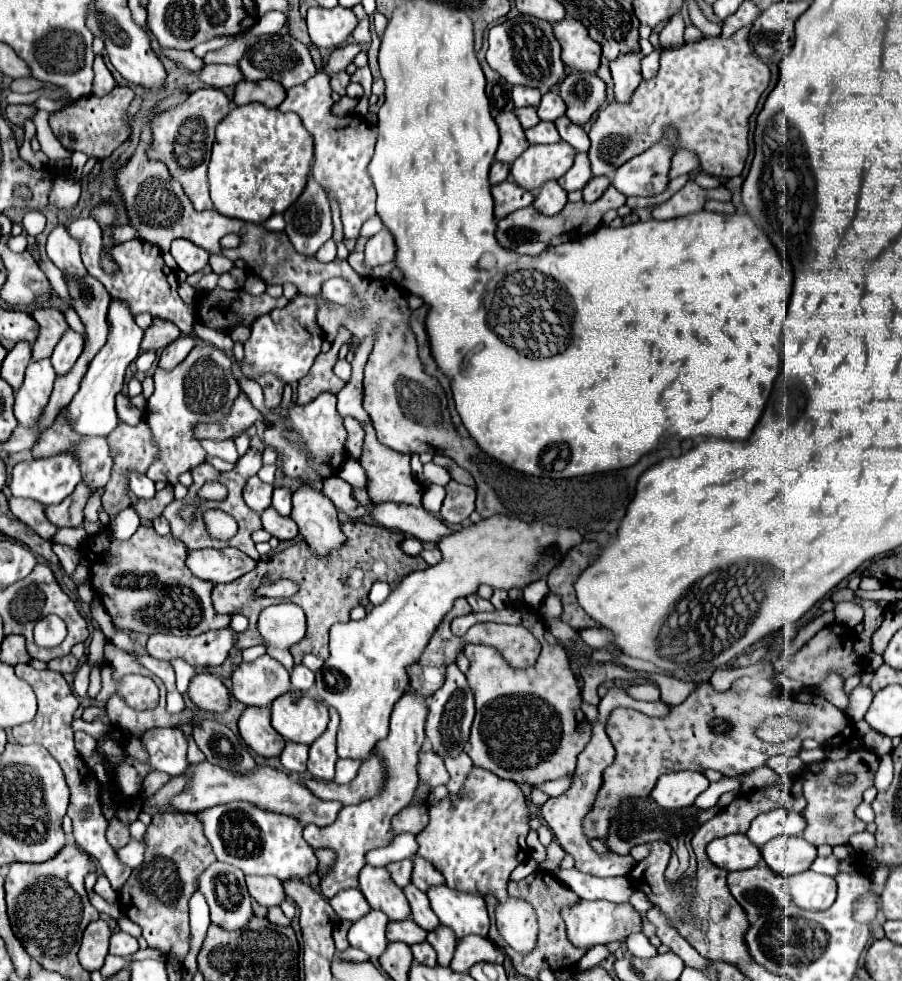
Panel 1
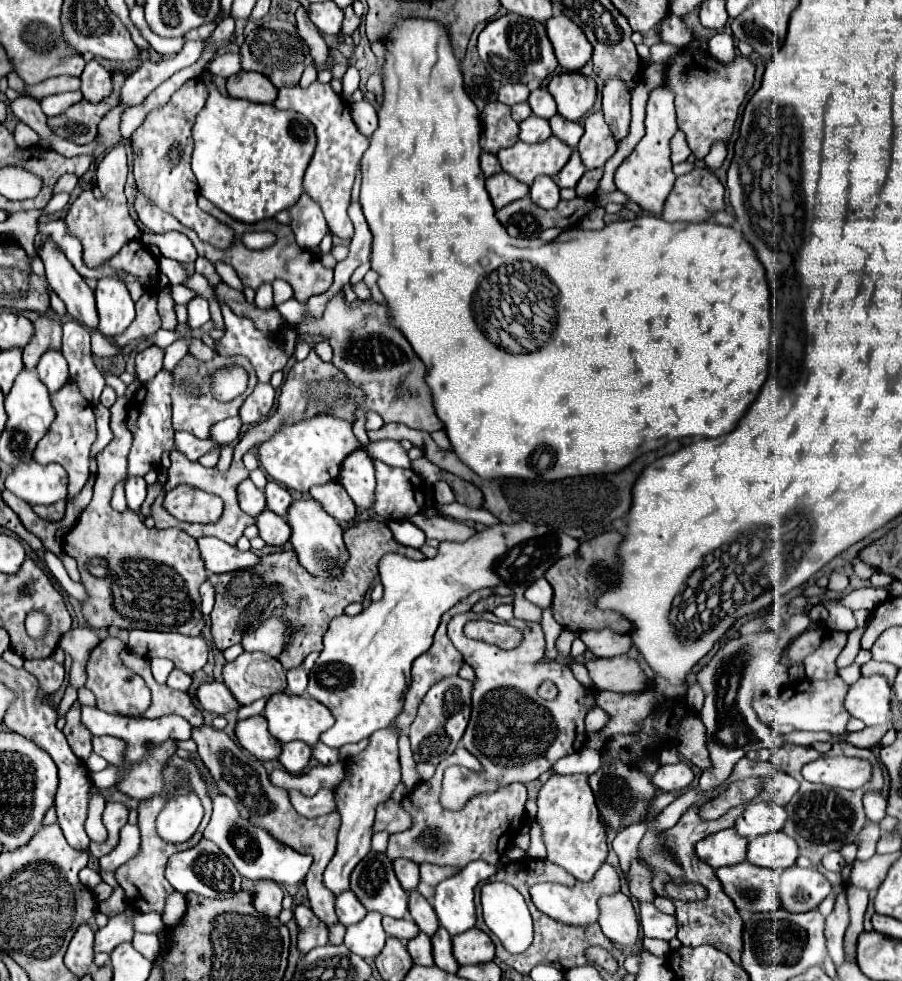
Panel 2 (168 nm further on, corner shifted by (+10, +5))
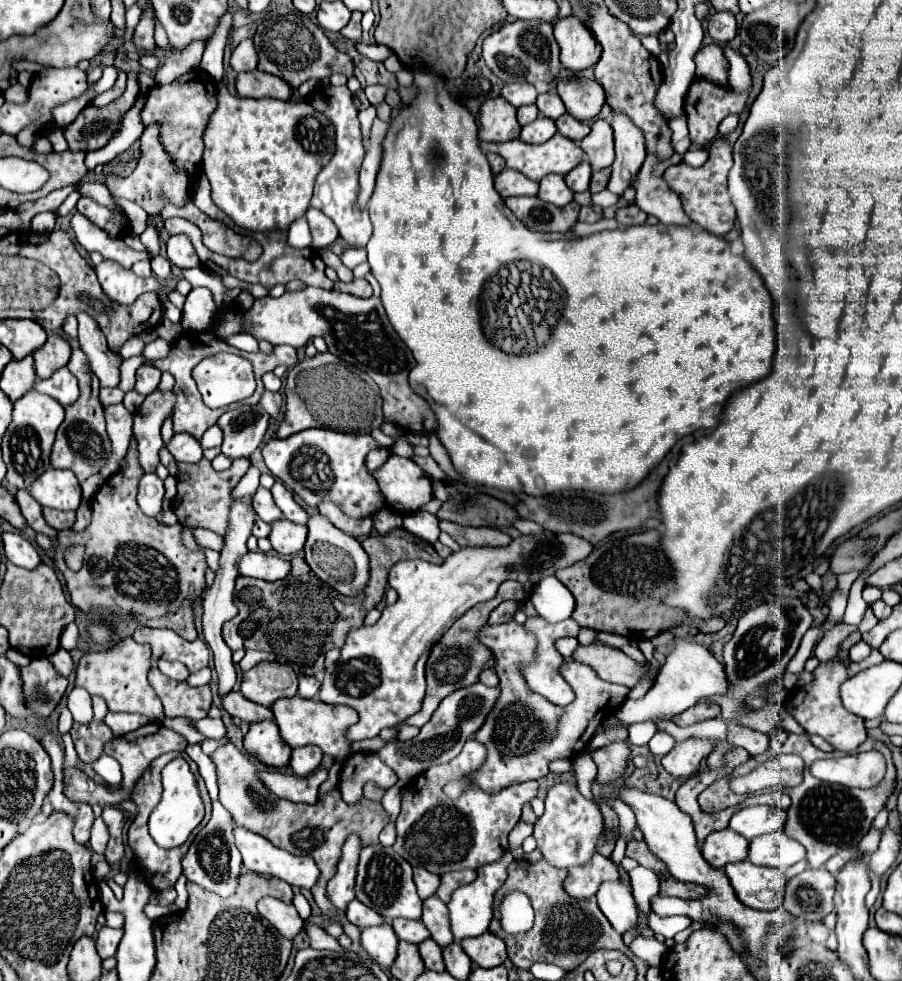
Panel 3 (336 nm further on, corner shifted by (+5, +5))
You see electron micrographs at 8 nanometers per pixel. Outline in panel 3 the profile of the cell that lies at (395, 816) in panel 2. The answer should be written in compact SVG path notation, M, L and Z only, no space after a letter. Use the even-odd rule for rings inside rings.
M225 744L225 746L217 748L215 754L211 756L211 760L217 764L219 800L231 812L235 824L239 824L259 836L265 836L277 848L283 848L295 856L311 856L319 864L321 872L323 872L323 880L313 888L315 902L325 916L343 924L345 934L353 942L351 950L355 954L359 954L361 952L361 942L359 942L361 930L357 926L353 926L345 916L339 916L339 912L335 912L331 908L329 900L325 898L327 896L325 886L327 886L327 880L333 878L337 872L337 862L341 860L341 848L349 834L357 834L361 838L363 846L371 846L377 842L379 832L389 822L381 802L359 800L355 804L347 804L347 802L343 802L341 792L335 788L335 790L323 794L323 798L319 798L319 802L313 806L293 804L289 800L279 800L279 798L271 796L271 792L267 792L267 788L263 788L263 782L257 778L257 770L251 764L251 760L245 754L241 754L233 744Z

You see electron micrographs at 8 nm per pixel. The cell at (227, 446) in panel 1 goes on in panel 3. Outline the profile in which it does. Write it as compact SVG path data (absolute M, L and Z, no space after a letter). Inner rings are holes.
M173 434L169 444L165 448L173 454L177 462L187 462L187 464L197 464L203 458L203 450L197 438L191 434Z

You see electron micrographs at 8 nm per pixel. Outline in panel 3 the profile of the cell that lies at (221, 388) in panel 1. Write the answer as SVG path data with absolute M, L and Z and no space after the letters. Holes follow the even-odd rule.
M155 390L151 396L145 398L141 408L133 414L137 460L145 472L153 472L159 464L159 450L163 448L161 424L165 416L173 412L175 400L173 392Z

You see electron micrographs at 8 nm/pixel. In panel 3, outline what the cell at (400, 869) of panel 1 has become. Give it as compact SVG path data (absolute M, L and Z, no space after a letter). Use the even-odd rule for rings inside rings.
M415 868L413 872L415 872L415 884L417 884L419 896L421 896L423 900L429 898L429 896L433 896L433 894L437 892L437 888L439 888L441 878L439 878L437 874L431 874L431 872L423 870L423 868Z

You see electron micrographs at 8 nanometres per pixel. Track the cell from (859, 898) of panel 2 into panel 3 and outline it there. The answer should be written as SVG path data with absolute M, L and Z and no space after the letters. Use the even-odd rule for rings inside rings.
M871 828L857 848L859 848L861 852L865 852L865 854L873 854L873 852L877 850L877 846L879 846L879 840L881 840L881 830Z

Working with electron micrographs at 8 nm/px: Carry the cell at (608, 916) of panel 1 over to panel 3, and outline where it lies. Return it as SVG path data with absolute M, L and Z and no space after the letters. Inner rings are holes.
M595 852L595 856L587 864L569 868L569 876L565 878L563 886L569 896L589 898L603 882L615 878L619 878L619 868L609 858Z

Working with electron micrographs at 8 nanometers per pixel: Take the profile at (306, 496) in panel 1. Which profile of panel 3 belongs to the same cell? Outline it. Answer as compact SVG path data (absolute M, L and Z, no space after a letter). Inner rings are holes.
M313 514L309 518L307 528L309 528L309 536L307 536L307 544L305 544L305 560L311 566L311 570L325 584L331 584L343 596L361 594L369 582L369 556L363 550L363 546L359 544L359 540L341 532L339 528L335 528L321 514ZM321 544L327 544L327 546L321 546Z

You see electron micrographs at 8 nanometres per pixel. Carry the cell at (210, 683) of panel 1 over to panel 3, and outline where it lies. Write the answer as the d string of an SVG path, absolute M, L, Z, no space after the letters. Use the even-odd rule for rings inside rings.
M231 692L231 696L225 696L223 710L229 712L233 718L239 718L243 722L261 722L261 720L273 720L273 712L267 706L255 704L247 700L241 692Z

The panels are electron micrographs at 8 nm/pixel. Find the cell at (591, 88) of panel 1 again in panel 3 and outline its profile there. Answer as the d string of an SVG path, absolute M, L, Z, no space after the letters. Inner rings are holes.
M569 78L557 84L557 94L563 100L567 112L577 120L591 120L595 118L603 104L605 92L599 82L587 78Z

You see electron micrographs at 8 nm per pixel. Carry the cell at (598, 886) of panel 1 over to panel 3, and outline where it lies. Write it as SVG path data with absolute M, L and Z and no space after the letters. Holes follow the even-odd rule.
M623 868L619 880L601 884L597 892L597 904L619 934L637 924L637 904L633 898L629 874Z

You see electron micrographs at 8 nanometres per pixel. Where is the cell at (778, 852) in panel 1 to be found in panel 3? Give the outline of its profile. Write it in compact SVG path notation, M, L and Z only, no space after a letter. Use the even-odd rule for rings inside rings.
M783 830L759 836L749 842L749 860L759 866L771 866L785 872L791 864L805 858L805 848L785 836Z

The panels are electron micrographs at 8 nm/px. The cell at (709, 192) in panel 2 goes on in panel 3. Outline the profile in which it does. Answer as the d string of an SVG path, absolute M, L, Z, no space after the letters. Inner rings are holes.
M719 136L711 142L709 160L701 168L693 168L689 164L681 162L677 166L669 166L663 174L663 178L667 180L671 190L681 198L685 214L697 226L701 226L703 230L707 230L715 236L725 236L735 224L735 208L733 208L733 204L729 200L729 194L727 194L727 172L733 166L731 152L733 152L733 148L729 144L729 138Z

